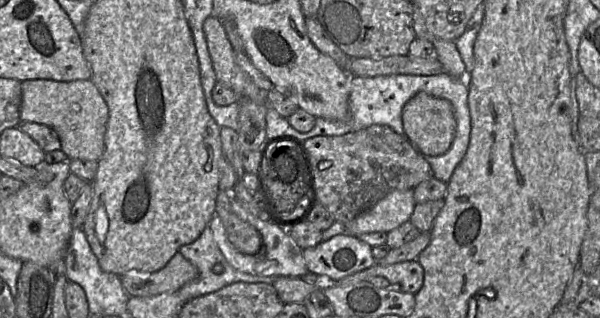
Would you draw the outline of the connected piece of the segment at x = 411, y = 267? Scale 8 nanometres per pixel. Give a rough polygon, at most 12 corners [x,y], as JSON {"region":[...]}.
{"region":[[417,260],[373,266],[336,281],[336,286],[386,278],[392,290],[416,294],[424,283]]}

